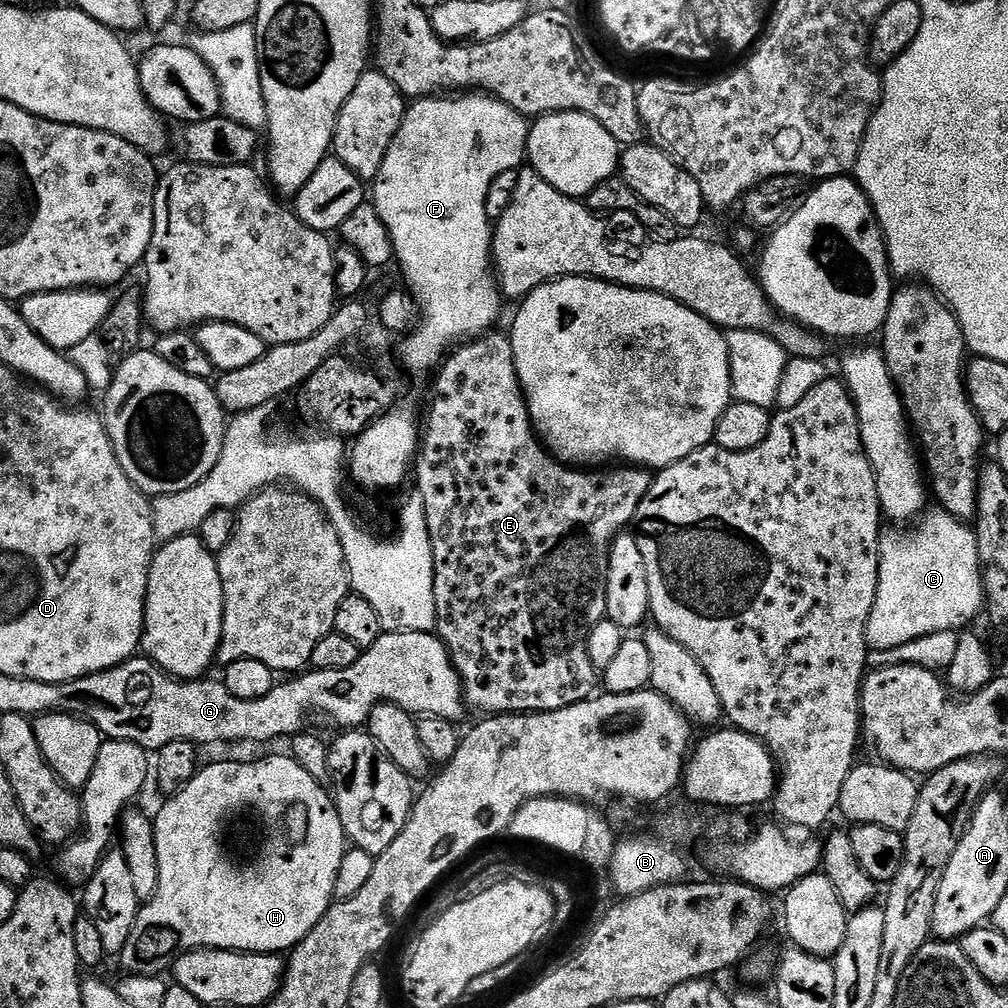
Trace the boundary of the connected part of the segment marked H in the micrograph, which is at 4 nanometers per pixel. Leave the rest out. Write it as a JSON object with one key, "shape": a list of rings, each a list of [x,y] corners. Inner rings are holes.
{"shape":[[[284,754],[284,756],[268,756],[265,760],[252,760],[249,764],[207,764],[208,763],[205,763],[203,767],[197,771],[195,778],[193,778],[182,791],[169,795],[167,799],[165,799],[168,801],[161,806],[160,813],[155,813],[154,823],[156,826],[156,845],[158,846],[158,890],[154,894],[154,898],[147,901],[147,903],[141,907],[140,913],[136,915],[134,930],[130,930],[130,938],[126,938],[126,946],[118,953],[118,960],[120,960],[121,966],[124,967],[123,971],[125,973],[134,976],[158,976],[167,973],[180,955],[184,952],[192,952],[196,948],[225,948],[231,952],[287,953],[304,941],[306,934],[310,934],[310,930],[314,930],[314,926],[318,926],[320,919],[328,913],[329,908],[331,908],[334,903],[336,894],[334,882],[338,878],[338,866],[342,866],[342,858],[346,851],[346,837],[342,822],[338,818],[336,804],[331,798],[329,789],[325,787],[321,781],[310,778],[310,774],[306,774],[306,770],[302,770],[302,766],[298,766],[298,762],[294,762],[291,755],[288,754]]]}

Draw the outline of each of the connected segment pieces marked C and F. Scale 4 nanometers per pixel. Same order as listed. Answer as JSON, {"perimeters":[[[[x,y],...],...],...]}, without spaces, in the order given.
{"perimeters":[[[[936,506],[933,509],[933,512],[925,511],[911,526],[892,526],[889,532],[887,529],[880,533],[878,594],[866,626],[866,638],[871,650],[894,650],[894,646],[906,646],[906,642],[926,638],[926,634],[959,633],[971,625],[968,623],[979,612],[981,615],[985,611],[984,576],[980,572],[975,531],[943,508]]],[[[456,94],[451,98],[420,98],[416,104],[407,109],[404,114],[404,121],[382,162],[382,170],[376,175],[374,183],[370,188],[370,200],[378,210],[378,218],[386,222],[386,230],[390,230],[390,242],[392,243],[392,254],[395,263],[400,263],[400,272],[404,275],[407,291],[416,298],[416,305],[420,308],[420,319],[415,328],[403,337],[400,344],[400,360],[409,373],[428,372],[439,369],[442,361],[457,346],[475,340],[477,336],[485,335],[493,327],[492,324],[500,316],[500,300],[502,293],[496,279],[494,265],[492,263],[492,234],[494,231],[493,221],[488,221],[488,195],[492,192],[492,183],[499,176],[507,172],[515,173],[525,163],[528,150],[528,129],[529,121],[516,113],[513,108],[506,106],[506,102],[496,99],[491,94]]]]}

